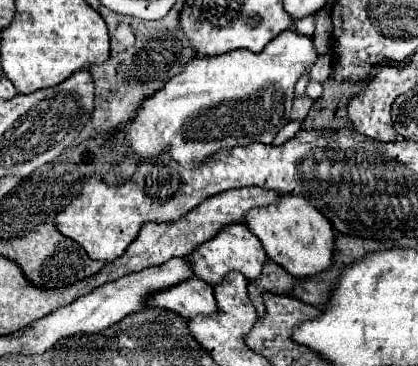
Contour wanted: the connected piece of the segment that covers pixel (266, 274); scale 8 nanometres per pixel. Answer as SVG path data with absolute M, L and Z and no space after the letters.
M267 260L263 264L263 272L259 278L249 282L249 296L255 300L255 310L259 312L259 316L265 314L265 306L261 302L261 294L265 292L273 292L273 294L291 294L291 286L295 284L295 278L291 274L287 274L287 270L283 270L279 264Z

